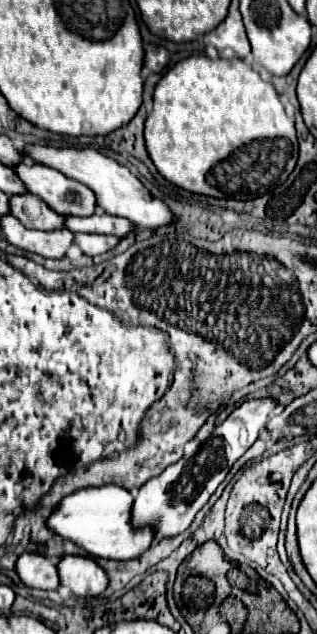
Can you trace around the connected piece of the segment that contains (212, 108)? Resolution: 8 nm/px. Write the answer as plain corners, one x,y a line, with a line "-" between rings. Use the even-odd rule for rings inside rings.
204,55
188,57
180,63
176,63
168,73
164,73
164,77
154,87
154,107
148,113
146,123
144,123
144,141
146,141
146,151
152,159
152,163
156,165
158,173
166,181
170,181
172,185
182,187
190,193
208,195
208,197
216,197
216,199
256,199
260,195
266,195
288,179
288,175
290,175
290,171
294,171
296,159
298,159
298,141
296,141
294,121
286,115
284,105
280,103
276,89
270,83
262,81
260,75
238,57
234,57
230,61
228,59
208,59

